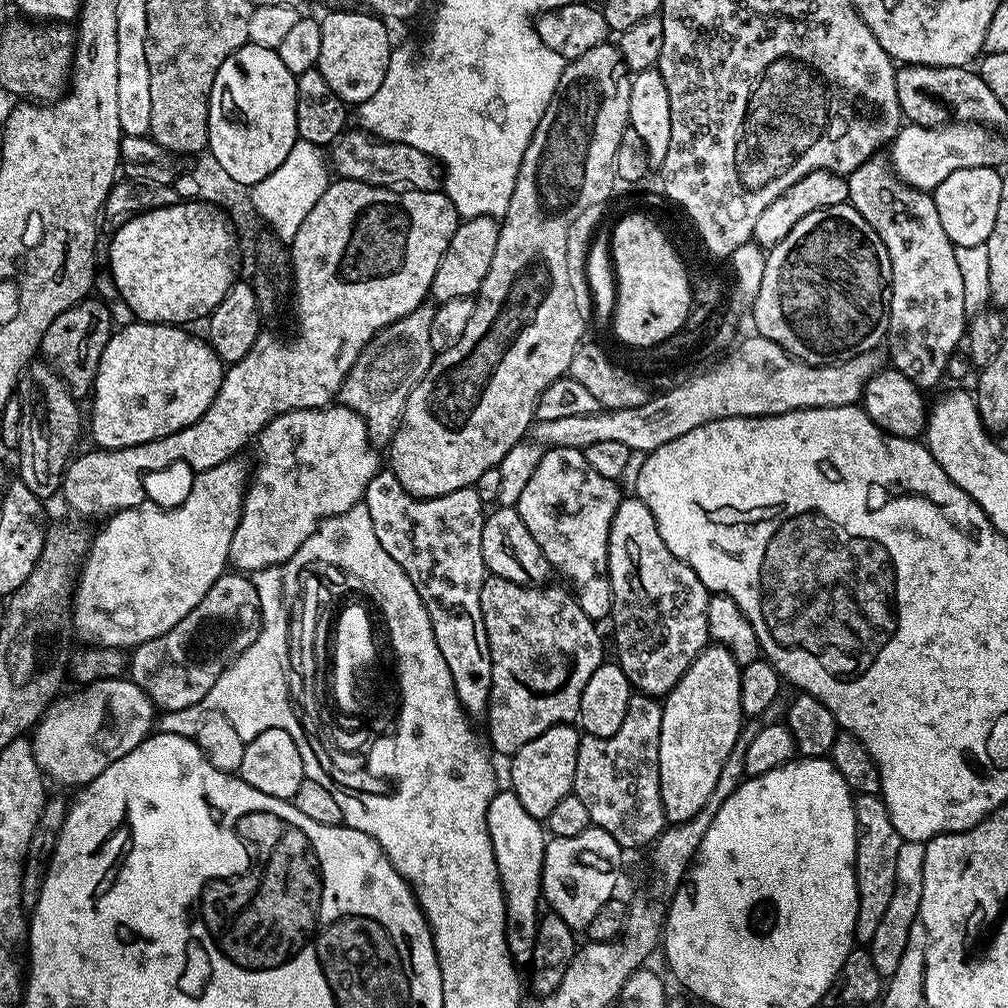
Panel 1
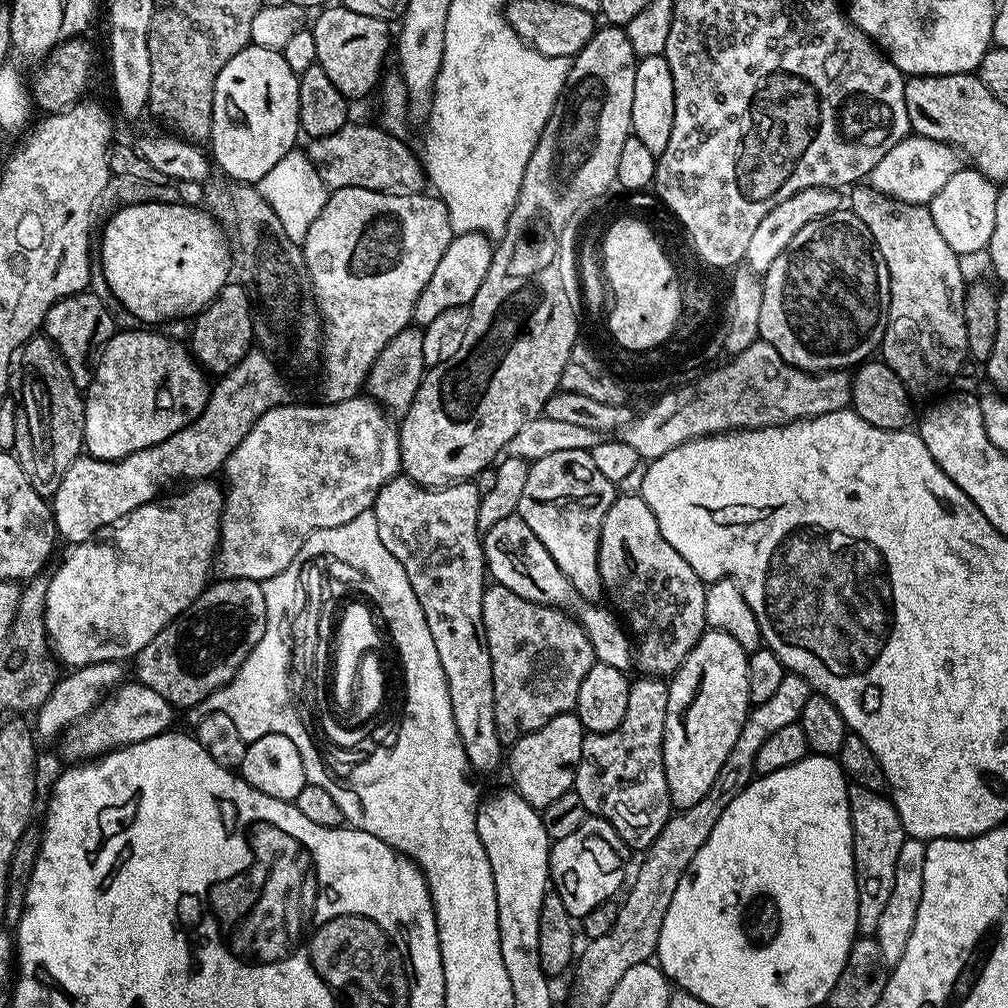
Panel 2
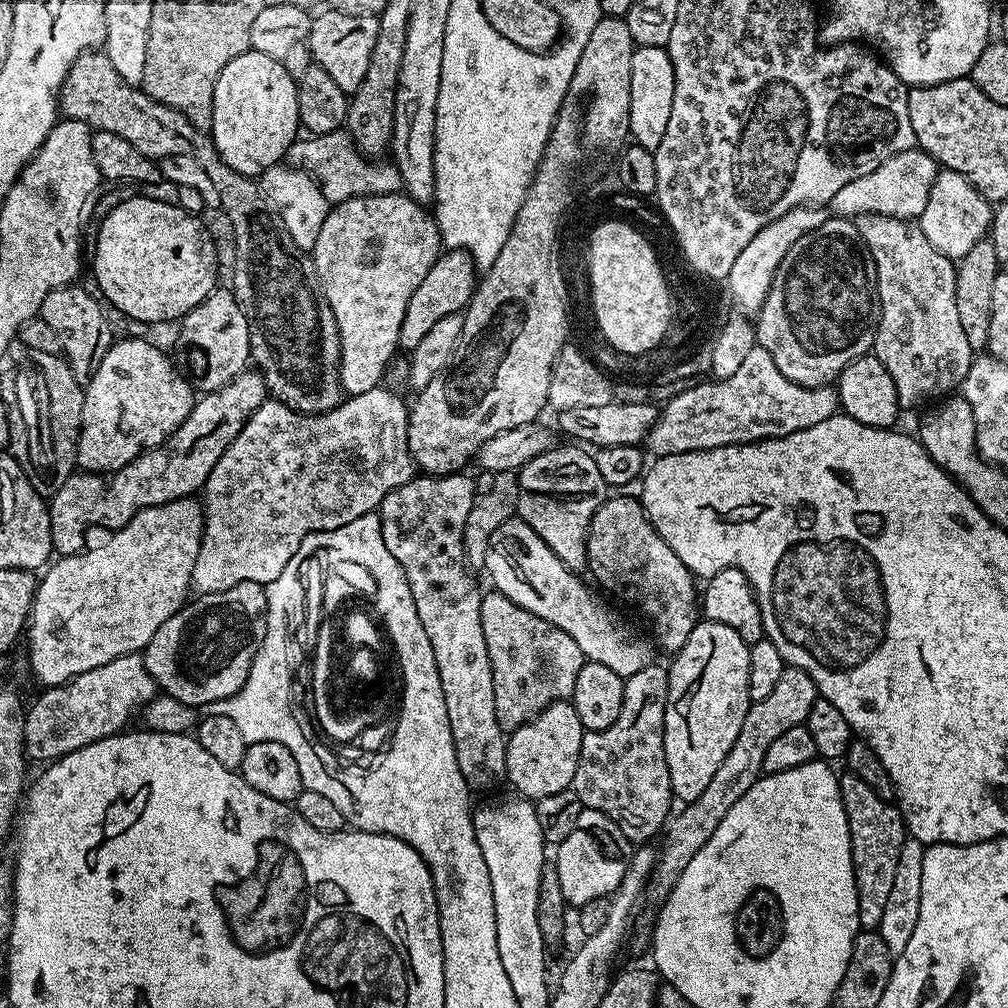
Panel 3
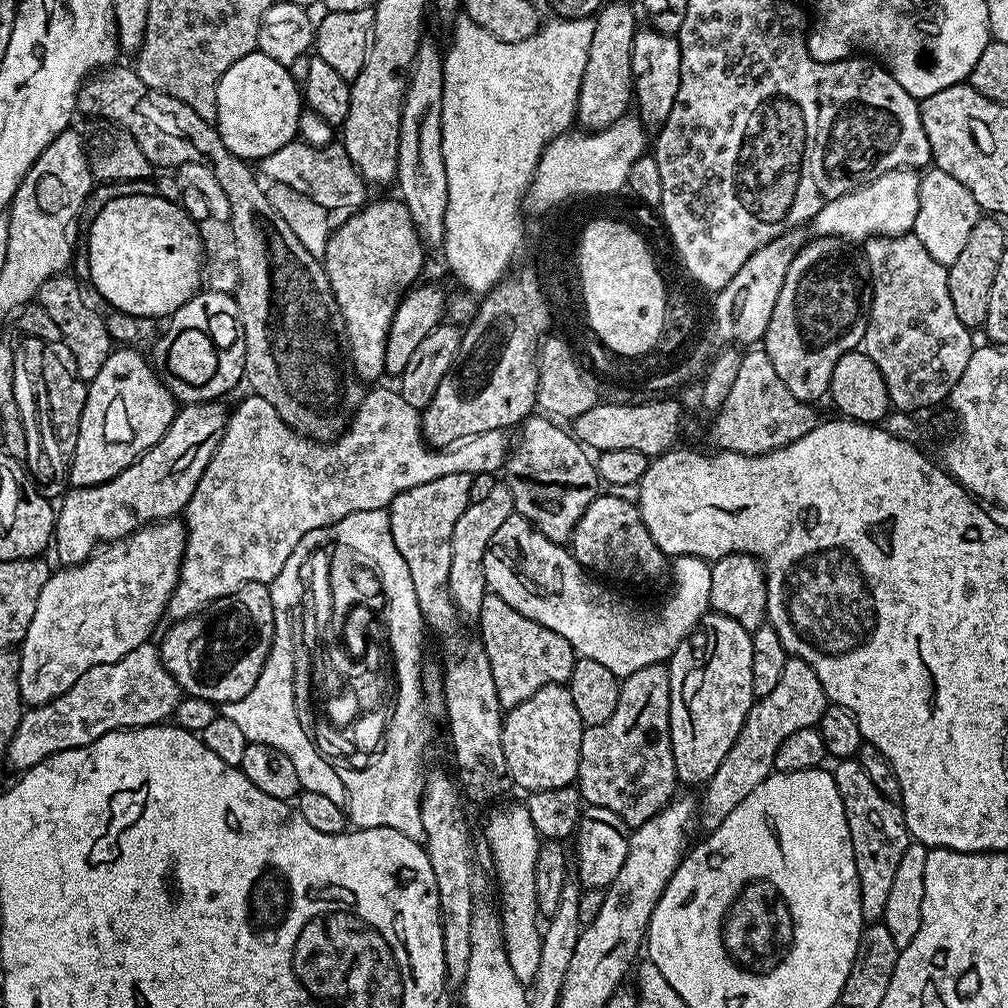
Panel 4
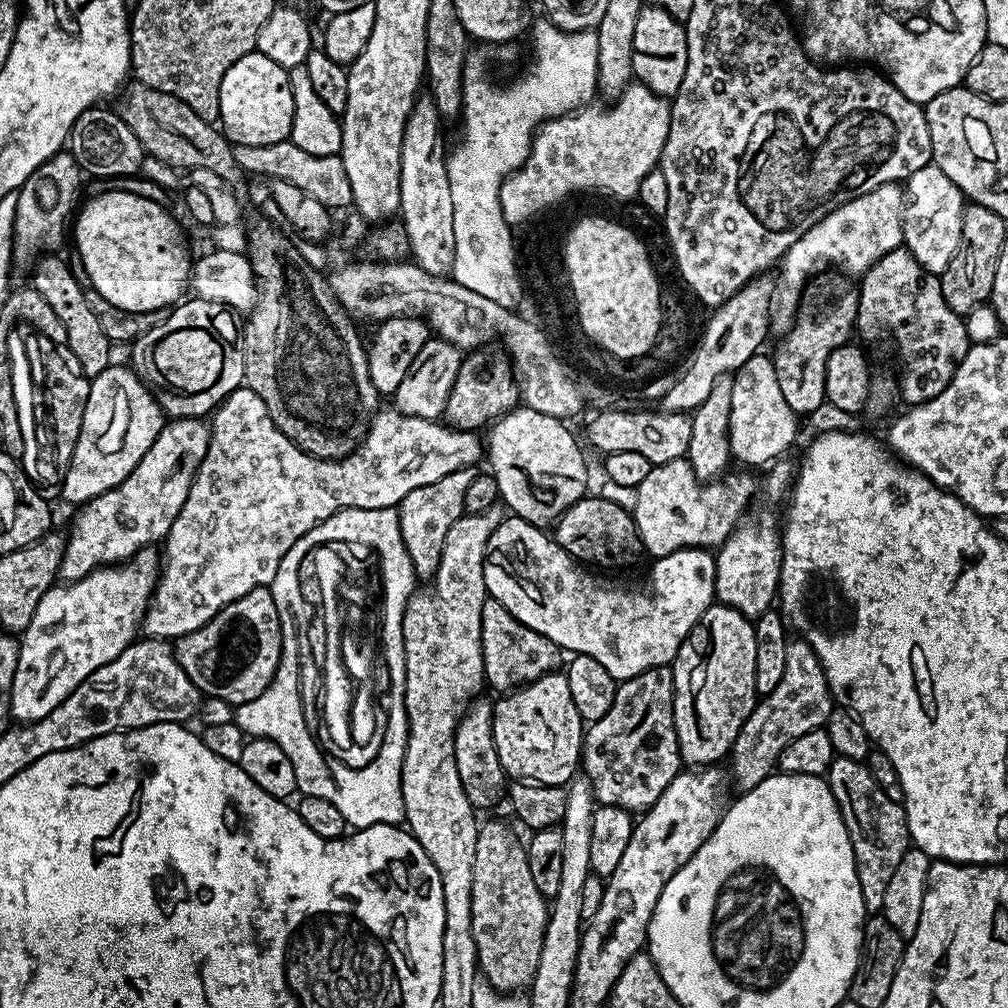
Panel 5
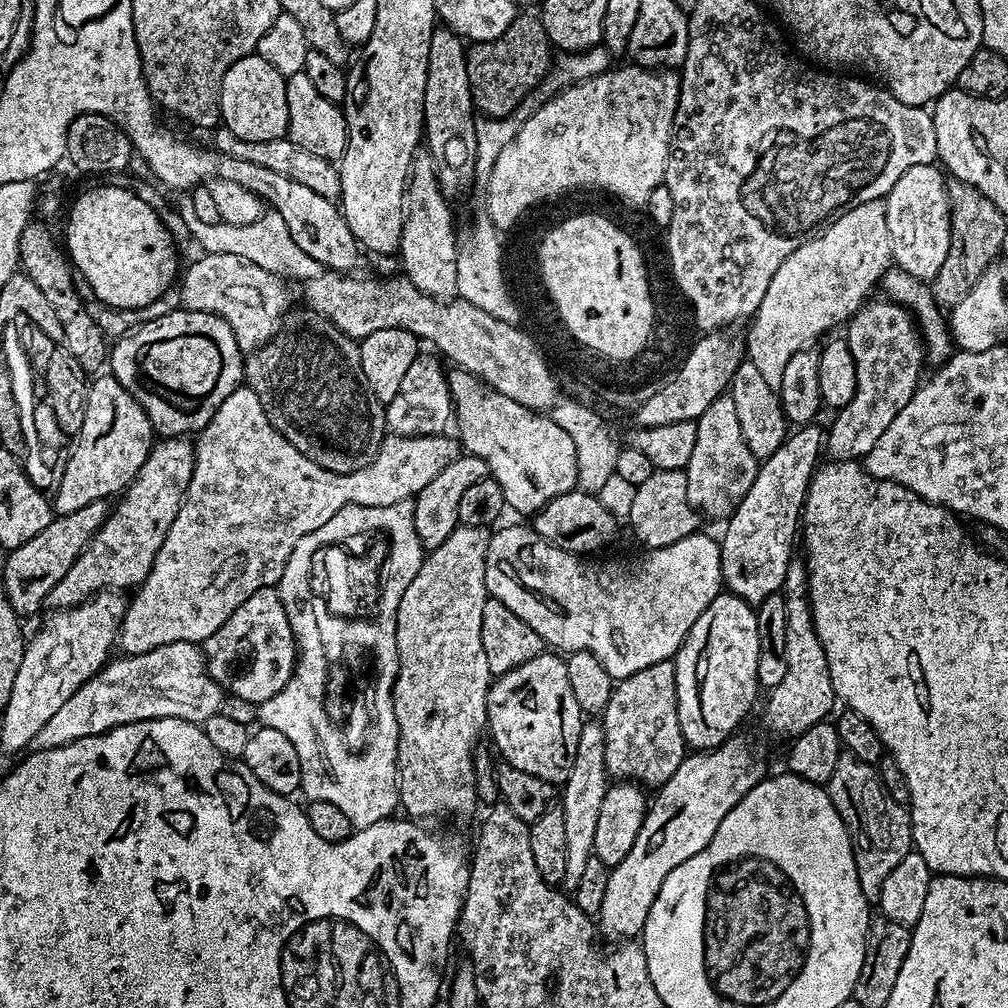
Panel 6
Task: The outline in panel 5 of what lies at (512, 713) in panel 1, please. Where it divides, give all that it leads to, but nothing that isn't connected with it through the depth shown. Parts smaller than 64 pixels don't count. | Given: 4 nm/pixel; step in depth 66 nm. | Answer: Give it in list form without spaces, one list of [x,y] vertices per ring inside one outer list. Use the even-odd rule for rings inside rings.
[[[490,598],[482,606],[482,658],[484,679],[489,689],[497,688],[497,693],[507,694],[519,685],[542,678],[561,667],[560,656],[562,650],[557,644],[518,622],[518,618],[496,600]]]

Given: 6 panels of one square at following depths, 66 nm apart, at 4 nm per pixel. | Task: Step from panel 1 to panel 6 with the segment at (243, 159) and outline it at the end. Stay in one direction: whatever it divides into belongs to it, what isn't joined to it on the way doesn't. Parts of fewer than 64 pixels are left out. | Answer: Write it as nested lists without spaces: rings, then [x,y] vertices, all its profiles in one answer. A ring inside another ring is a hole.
[[[253,54],[234,62],[234,66],[226,70],[226,78],[222,78],[220,118],[223,127],[233,131],[240,139],[256,143],[287,137],[287,85],[286,77],[261,56]]]

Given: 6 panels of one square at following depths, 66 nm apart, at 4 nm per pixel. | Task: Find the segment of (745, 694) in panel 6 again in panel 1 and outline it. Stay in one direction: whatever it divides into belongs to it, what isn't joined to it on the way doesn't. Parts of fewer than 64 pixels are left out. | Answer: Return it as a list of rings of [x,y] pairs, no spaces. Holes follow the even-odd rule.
[[[719,646],[703,648],[698,658],[694,658],[694,662],[686,670],[686,674],[682,674],[680,681],[663,697],[662,730],[658,742],[658,774],[664,818],[669,825],[681,824],[694,818],[694,814],[698,814],[698,810],[706,806],[710,794],[714,794],[714,786],[718,786],[722,762],[726,762],[730,750],[734,750],[742,731],[740,720],[745,719],[740,701],[740,669],[741,665],[734,662],[730,650]]]

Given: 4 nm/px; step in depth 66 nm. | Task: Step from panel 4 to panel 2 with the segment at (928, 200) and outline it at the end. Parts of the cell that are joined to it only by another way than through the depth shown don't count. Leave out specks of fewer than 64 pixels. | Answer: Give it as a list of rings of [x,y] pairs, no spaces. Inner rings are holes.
[[[971,166],[961,167],[960,171],[952,175],[950,182],[938,190],[930,205],[934,226],[938,226],[938,234],[942,234],[946,246],[950,246],[957,256],[987,249],[990,234],[994,234],[997,195],[997,185]]]

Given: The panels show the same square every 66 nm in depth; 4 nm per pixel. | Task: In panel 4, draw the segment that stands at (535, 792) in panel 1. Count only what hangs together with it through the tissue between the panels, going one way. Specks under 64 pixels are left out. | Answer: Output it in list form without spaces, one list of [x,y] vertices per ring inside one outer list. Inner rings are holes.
[[[547,684],[526,698],[518,706],[507,709],[503,713],[502,750],[506,754],[506,766],[513,785],[524,788],[525,793],[538,790],[554,790],[558,786],[572,784],[578,774],[578,758],[582,750],[582,734],[585,724],[578,718],[578,710],[574,710],[574,698],[570,698],[570,690],[562,684]]]

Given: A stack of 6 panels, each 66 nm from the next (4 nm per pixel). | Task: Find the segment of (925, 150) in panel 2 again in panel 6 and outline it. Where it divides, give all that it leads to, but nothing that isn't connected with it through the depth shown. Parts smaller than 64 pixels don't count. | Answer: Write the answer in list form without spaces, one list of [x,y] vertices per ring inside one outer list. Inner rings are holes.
[[[871,200],[841,212],[823,231],[798,246],[798,250],[794,250],[794,254],[790,254],[786,262],[778,266],[774,278],[770,278],[770,286],[766,286],[766,294],[751,321],[752,329],[748,332],[746,356],[751,364],[758,366],[758,374],[766,378],[766,386],[773,390],[779,389],[786,362],[795,352],[811,349],[815,345],[812,343],[823,332],[830,331],[835,324],[843,325],[851,320],[869,299],[868,291],[883,281],[884,273],[889,271],[892,263],[892,239],[890,230],[886,230],[883,200]]]

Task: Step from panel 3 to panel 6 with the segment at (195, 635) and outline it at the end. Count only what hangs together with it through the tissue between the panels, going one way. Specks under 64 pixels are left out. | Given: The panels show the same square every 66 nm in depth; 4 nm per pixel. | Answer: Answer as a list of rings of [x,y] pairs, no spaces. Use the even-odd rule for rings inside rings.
[[[275,587],[259,588],[210,638],[202,641],[204,665],[210,678],[218,682],[228,696],[237,696],[254,705],[262,705],[274,698],[290,682],[296,668],[298,649],[282,598]]]

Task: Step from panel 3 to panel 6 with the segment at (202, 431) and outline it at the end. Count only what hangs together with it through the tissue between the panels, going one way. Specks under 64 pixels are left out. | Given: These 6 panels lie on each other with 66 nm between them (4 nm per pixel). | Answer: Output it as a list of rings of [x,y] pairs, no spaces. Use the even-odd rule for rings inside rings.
[[[170,436],[153,443],[146,462],[138,470],[126,491],[115,501],[106,522],[92,535],[80,557],[50,590],[46,604],[49,609],[73,608],[105,590],[135,589],[150,574],[162,542],[178,514],[190,486],[194,463],[194,444],[182,436]],[[121,499],[121,500],[120,500]],[[120,500],[120,501],[119,501]]]

